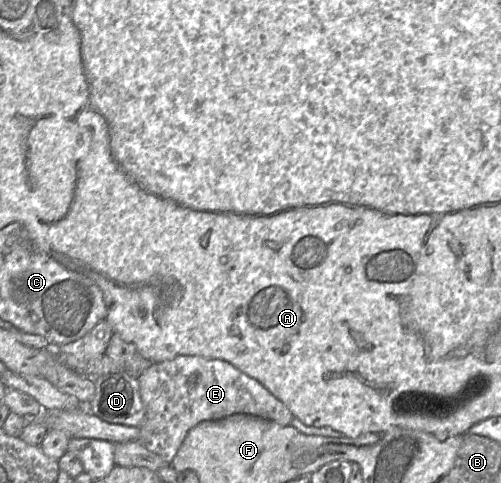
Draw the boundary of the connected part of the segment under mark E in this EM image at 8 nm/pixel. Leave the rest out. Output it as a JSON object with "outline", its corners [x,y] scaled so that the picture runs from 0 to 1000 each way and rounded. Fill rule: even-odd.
{"outline":[[[355,737],[303,752],[275,781],[275,793],[291,849],[277,911],[335,961],[343,959],[379,890],[401,874],[497,857],[579,882],[587,865],[581,851],[517,789],[437,743]]]}

